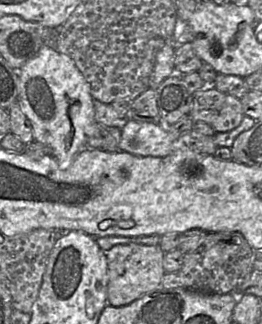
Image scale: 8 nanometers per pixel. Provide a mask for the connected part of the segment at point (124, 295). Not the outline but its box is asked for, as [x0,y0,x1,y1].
[106,244,165,307]

